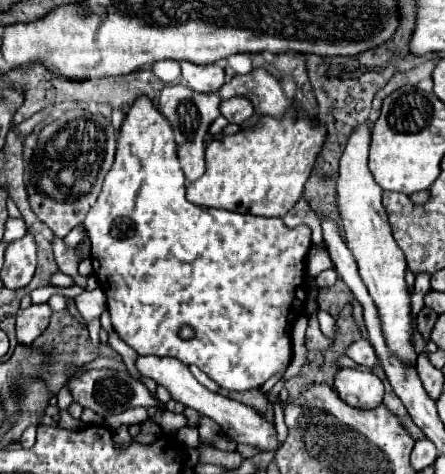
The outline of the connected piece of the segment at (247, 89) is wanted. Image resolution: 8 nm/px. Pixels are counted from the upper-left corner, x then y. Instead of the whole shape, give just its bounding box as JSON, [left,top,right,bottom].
[219,67,293,117]

